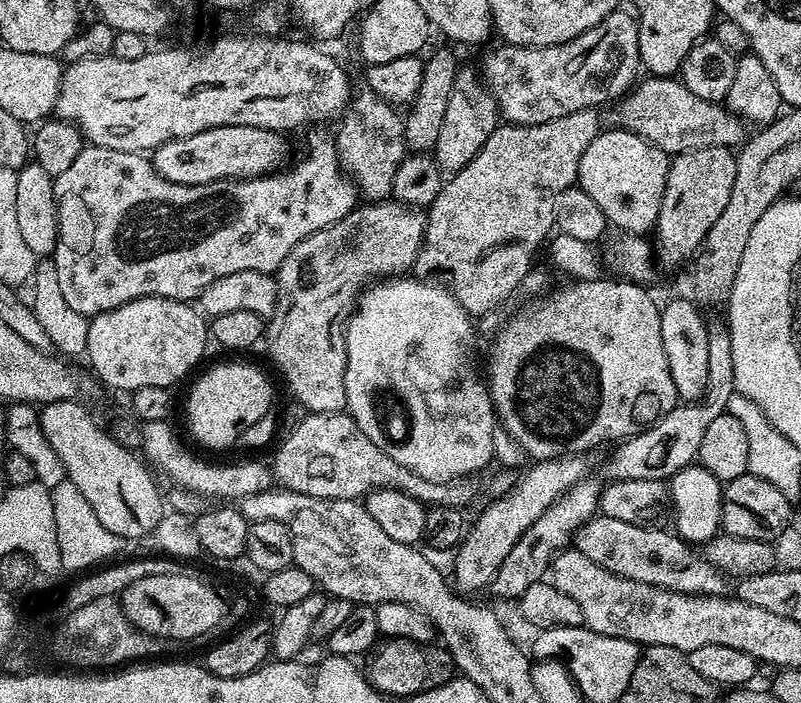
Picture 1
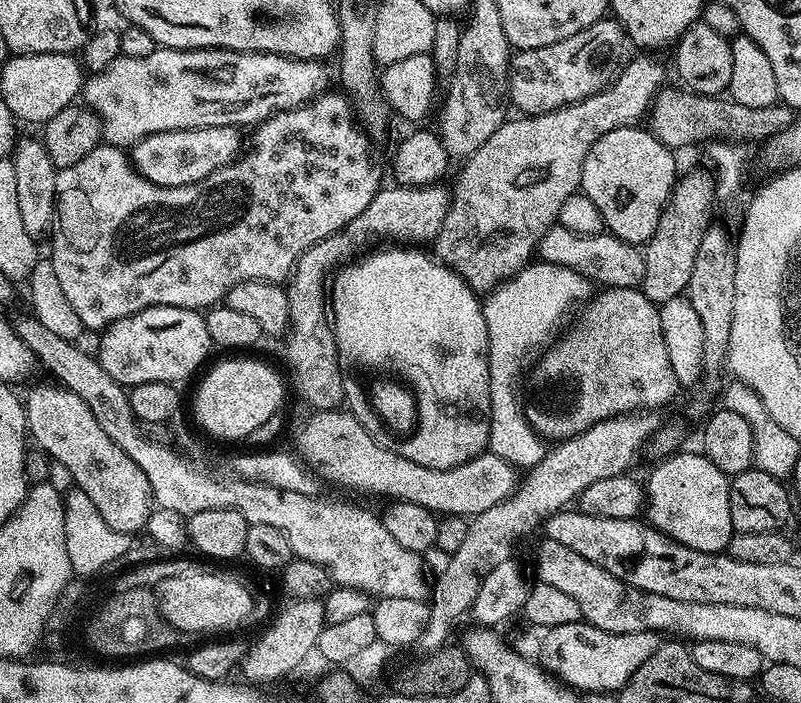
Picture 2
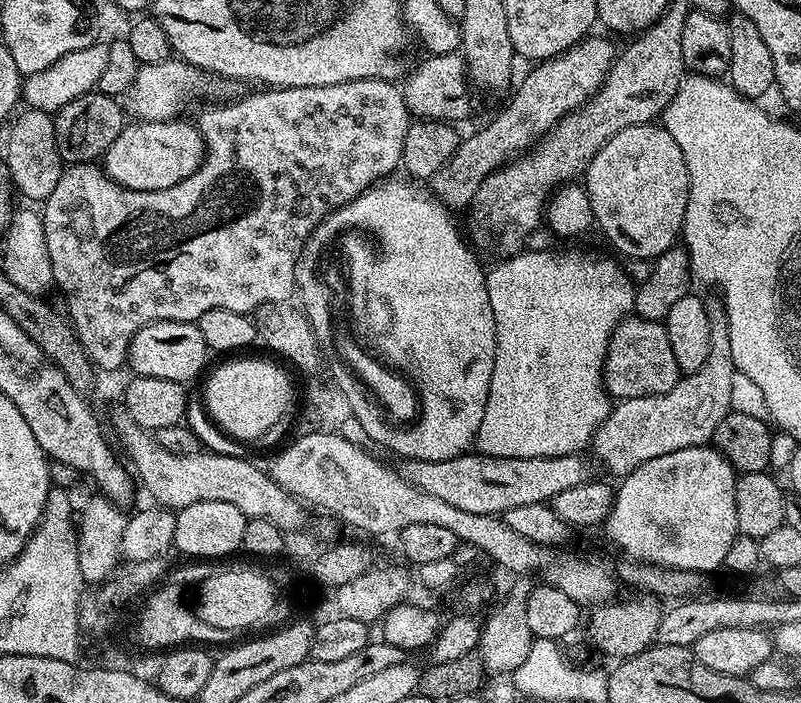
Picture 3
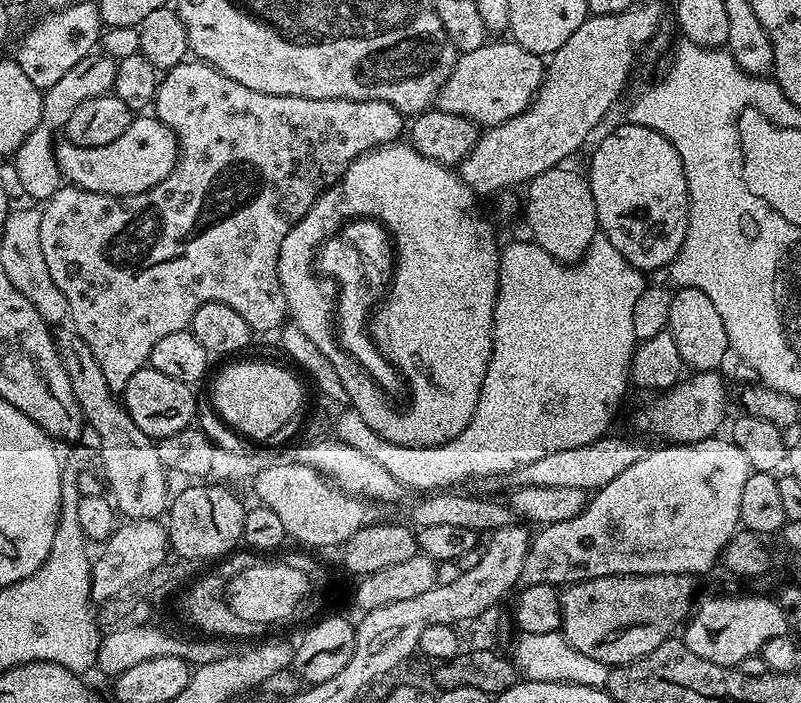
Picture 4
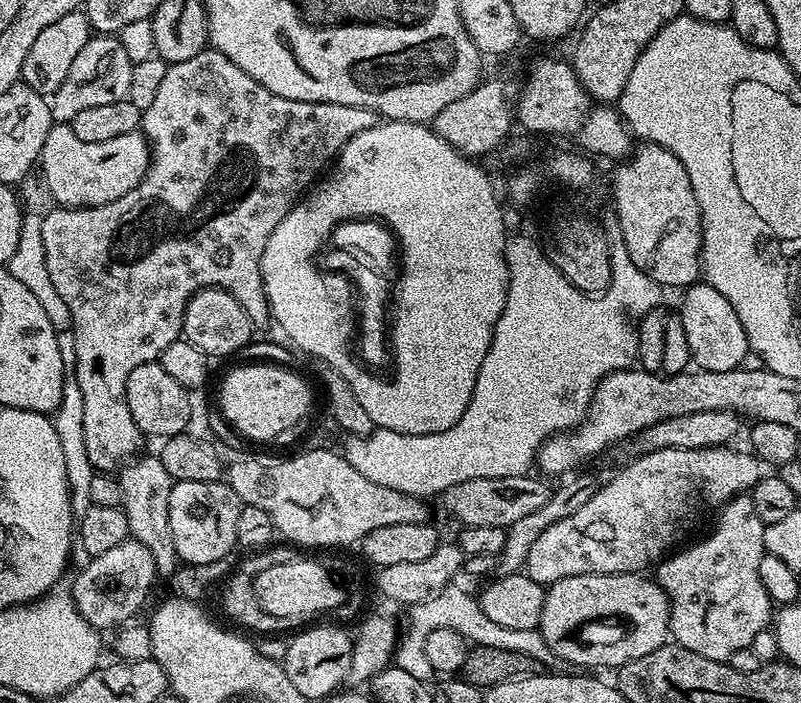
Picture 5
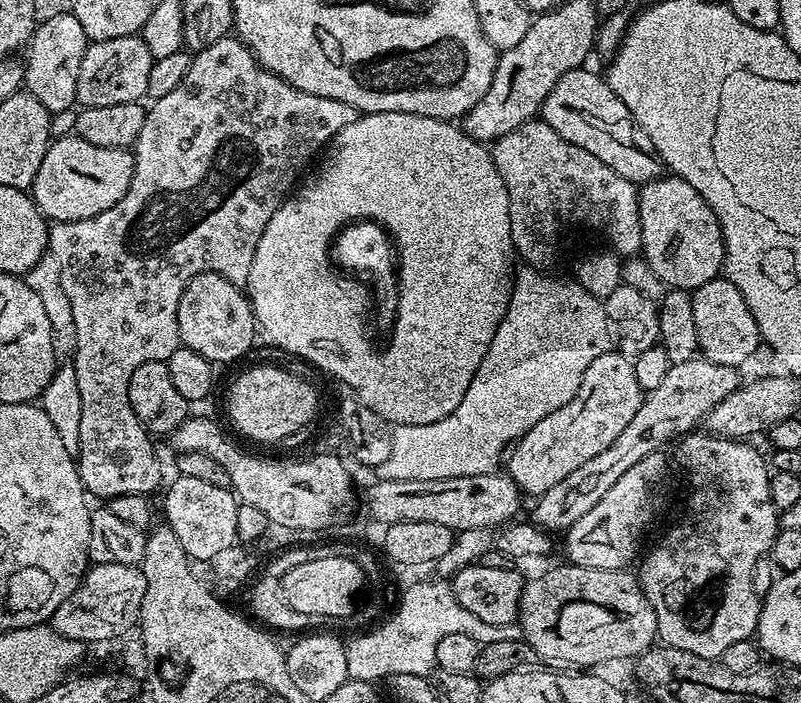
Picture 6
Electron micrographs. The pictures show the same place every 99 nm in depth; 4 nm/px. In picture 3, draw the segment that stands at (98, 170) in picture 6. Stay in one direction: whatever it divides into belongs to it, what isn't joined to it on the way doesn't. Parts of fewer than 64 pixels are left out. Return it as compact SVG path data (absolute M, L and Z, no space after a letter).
M184 118L128 122L122 134L118 134L118 138L114 138L112 145L105 150L102 171L113 182L130 190L166 190L198 170L205 151L205 133L187 124Z

